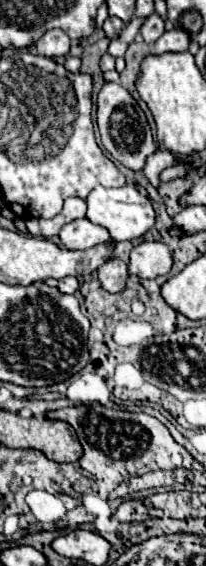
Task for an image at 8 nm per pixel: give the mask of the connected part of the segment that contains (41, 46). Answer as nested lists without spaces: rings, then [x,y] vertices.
[[[51,30],[47,32],[41,40],[35,42],[37,54],[49,56],[49,58],[59,58],[69,54],[69,36],[63,30]]]

